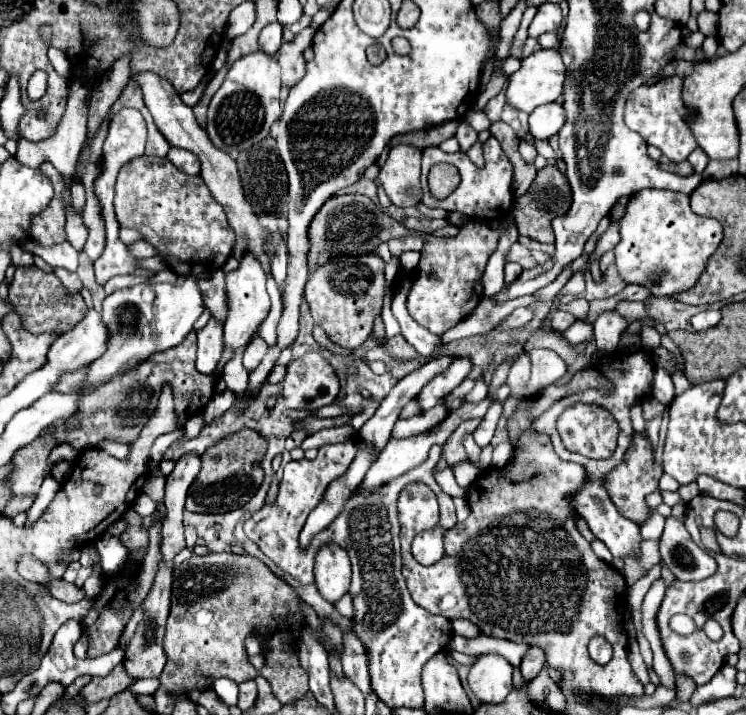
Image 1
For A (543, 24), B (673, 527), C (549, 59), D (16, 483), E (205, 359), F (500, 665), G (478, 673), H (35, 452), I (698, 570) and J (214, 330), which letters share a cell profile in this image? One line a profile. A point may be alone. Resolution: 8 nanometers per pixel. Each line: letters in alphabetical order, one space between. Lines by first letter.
A
B I
C
D H
E J
F G

